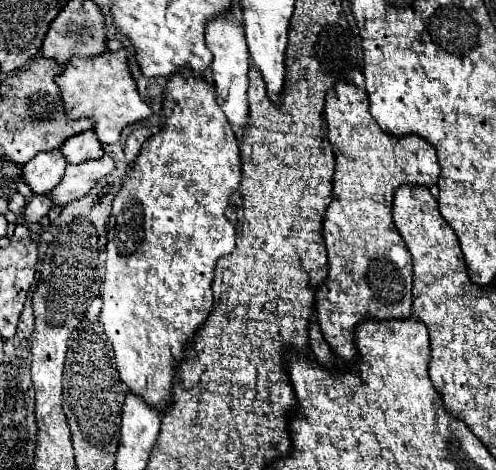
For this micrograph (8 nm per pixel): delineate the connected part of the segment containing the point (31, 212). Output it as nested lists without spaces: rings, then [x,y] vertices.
[[[34,195],[32,201],[26,205],[24,211],[24,221],[26,223],[40,223],[42,217],[46,217],[50,213],[50,209],[54,209],[56,203],[52,201],[52,197],[48,195]]]

